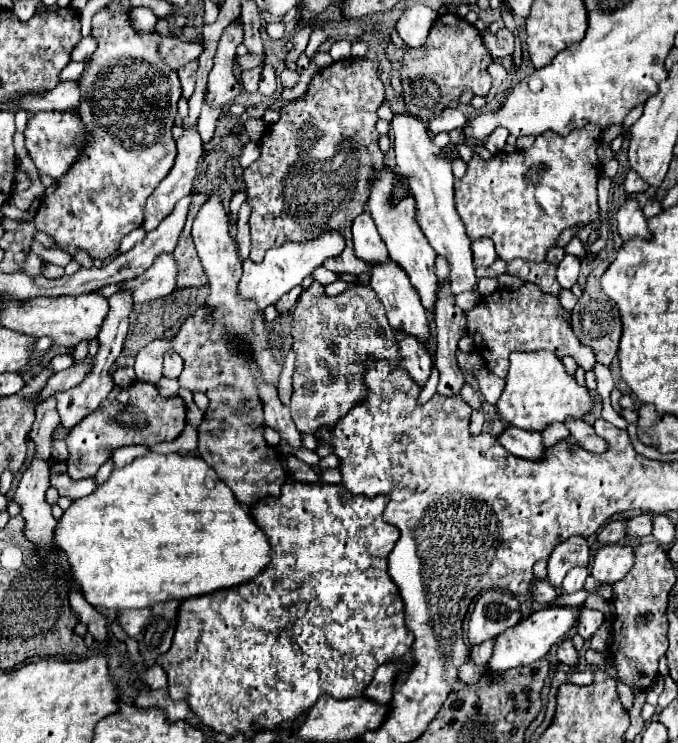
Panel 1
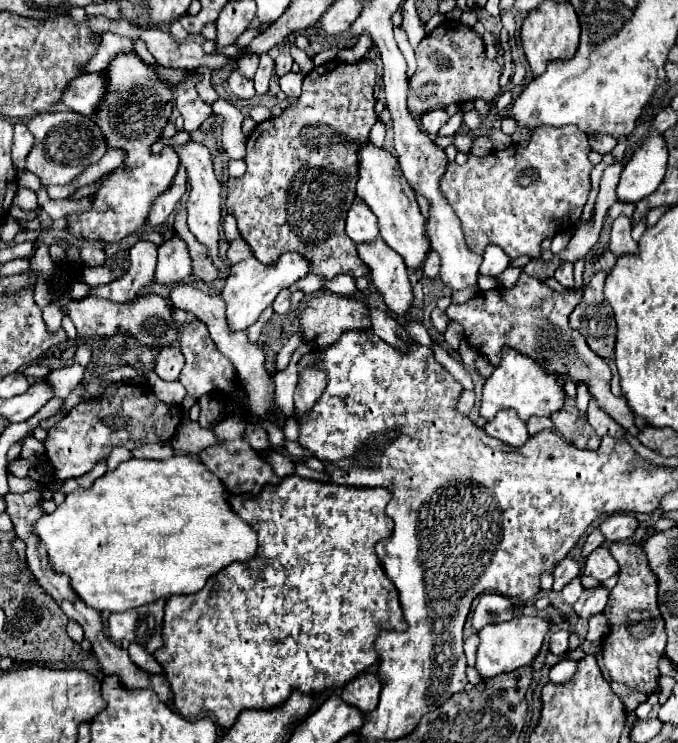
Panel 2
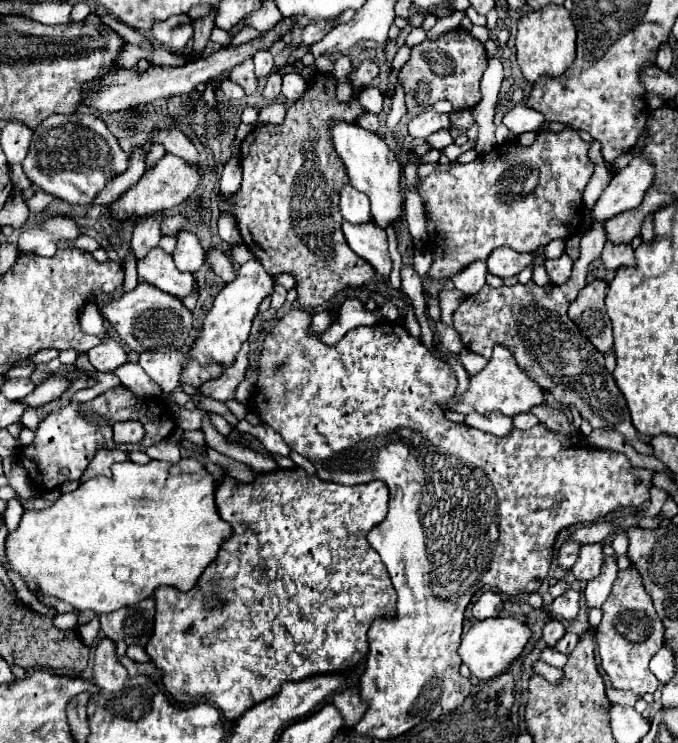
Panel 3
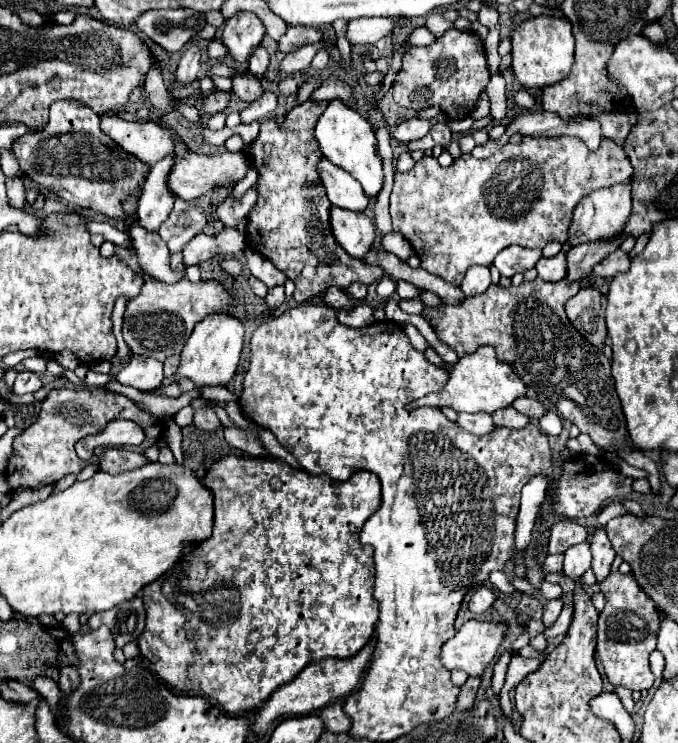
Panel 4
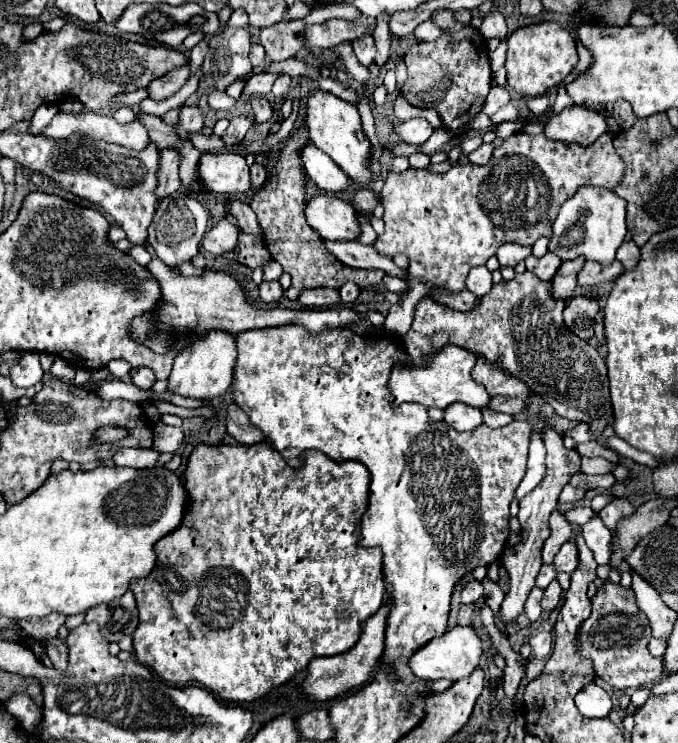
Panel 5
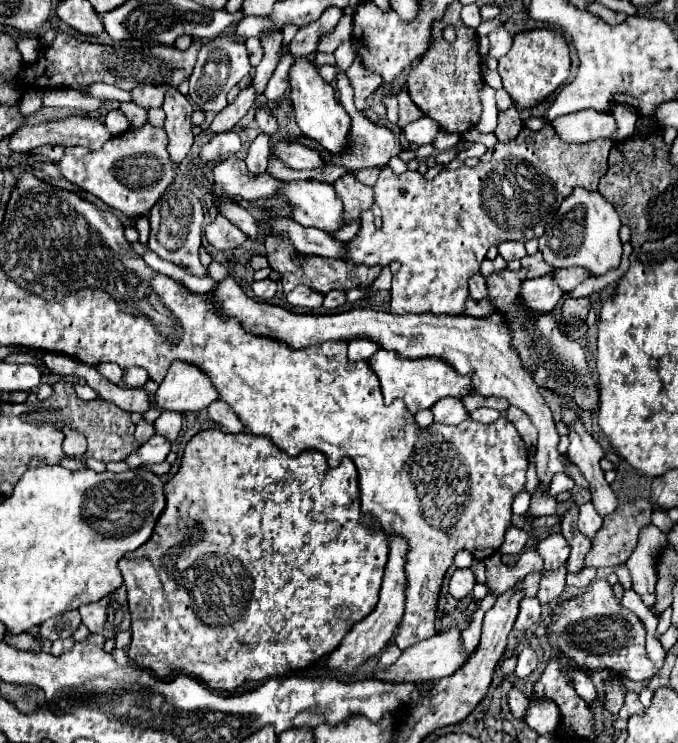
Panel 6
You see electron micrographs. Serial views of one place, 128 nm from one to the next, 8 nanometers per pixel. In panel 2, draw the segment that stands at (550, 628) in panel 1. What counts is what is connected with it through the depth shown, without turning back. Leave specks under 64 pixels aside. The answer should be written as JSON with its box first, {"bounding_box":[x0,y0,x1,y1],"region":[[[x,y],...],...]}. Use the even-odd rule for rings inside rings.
{"bounding_box":[476,616,550,678],"region":[[[516,616],[508,622],[500,622],[500,624],[488,624],[484,626],[478,636],[480,636],[480,644],[476,650],[476,670],[482,678],[492,678],[498,676],[502,672],[512,672],[520,666],[526,666],[532,662],[532,658],[540,652],[544,634],[548,632],[550,622],[546,618],[538,618],[538,616]]]}

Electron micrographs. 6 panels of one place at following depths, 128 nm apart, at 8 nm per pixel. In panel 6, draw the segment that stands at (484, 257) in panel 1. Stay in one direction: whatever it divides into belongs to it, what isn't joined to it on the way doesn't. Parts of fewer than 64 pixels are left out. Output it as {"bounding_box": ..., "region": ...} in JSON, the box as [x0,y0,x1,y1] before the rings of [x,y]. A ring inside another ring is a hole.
{"bounding_box":[498,242,526,262],"region":[[[502,242],[498,244],[498,250],[500,250],[500,256],[508,262],[508,260],[514,260],[514,258],[524,258],[526,256],[526,250],[524,250],[524,244],[522,242]]]}

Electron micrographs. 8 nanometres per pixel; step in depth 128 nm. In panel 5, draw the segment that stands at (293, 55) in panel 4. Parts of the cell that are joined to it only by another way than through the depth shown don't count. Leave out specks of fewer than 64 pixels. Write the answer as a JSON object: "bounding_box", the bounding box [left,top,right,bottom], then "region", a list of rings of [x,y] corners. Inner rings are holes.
{"bounding_box":[240,72,274,102],"region":[[[254,72],[245,83],[240,100],[247,102],[251,97],[267,95],[274,84],[274,74],[268,72]]]}

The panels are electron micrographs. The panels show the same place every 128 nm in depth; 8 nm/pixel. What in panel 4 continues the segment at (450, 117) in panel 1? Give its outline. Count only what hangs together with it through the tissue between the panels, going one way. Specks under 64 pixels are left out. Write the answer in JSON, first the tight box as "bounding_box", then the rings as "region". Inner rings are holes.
{"bounding_box":[388,113,472,142],"region":[[[440,113],[438,118],[432,118],[432,120],[410,118],[410,120],[406,120],[406,122],[398,124],[398,126],[394,126],[394,128],[388,126],[388,130],[390,130],[390,136],[392,136],[392,138],[396,138],[396,140],[400,140],[400,142],[412,142],[412,140],[418,140],[418,138],[424,138],[424,136],[430,132],[430,128],[432,128],[438,120],[440,120],[440,122],[446,122],[446,116]],[[466,116],[462,120],[450,120],[447,119],[447,124],[451,128],[453,133],[466,133],[470,132],[470,128],[472,128],[472,118],[470,116]]]}

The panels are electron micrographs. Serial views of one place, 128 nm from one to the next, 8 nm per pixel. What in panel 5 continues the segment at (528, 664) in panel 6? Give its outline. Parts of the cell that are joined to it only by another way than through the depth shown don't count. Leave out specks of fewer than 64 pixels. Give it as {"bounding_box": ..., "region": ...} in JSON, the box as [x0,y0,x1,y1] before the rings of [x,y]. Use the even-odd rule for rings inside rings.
{"bounding_box":[528,632,552,664],"region":[[[538,632],[530,638],[530,648],[532,648],[532,656],[528,658],[528,664],[540,662],[542,658],[546,658],[552,650],[552,632]]]}

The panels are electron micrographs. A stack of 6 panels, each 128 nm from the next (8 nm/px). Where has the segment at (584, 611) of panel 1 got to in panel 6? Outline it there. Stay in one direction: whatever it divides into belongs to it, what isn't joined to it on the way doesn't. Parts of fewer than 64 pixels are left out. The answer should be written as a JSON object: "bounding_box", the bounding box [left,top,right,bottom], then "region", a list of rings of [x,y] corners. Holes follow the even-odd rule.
{"bounding_box":[578,502,602,538],"region":[[[592,502],[582,504],[580,506],[580,516],[578,516],[578,528],[580,528],[580,532],[586,534],[588,538],[592,538],[600,526],[602,526],[602,518],[600,518],[600,514],[596,514]]]}

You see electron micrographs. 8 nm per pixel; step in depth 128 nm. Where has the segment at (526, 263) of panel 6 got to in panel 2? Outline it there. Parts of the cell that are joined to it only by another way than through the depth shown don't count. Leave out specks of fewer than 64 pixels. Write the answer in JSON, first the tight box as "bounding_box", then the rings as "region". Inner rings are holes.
{"bounding_box":[554,262,574,288],"region":[[[560,262],[560,268],[556,268],[556,274],[554,278],[566,286],[566,288],[572,288],[574,286],[574,276],[572,276],[572,264],[570,262]]]}

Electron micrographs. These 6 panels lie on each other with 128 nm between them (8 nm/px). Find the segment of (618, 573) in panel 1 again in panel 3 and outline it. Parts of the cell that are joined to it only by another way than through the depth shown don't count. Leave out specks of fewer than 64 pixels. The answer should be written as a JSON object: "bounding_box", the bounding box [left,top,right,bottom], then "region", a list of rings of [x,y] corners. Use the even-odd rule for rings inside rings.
{"bounding_box":[572,542,604,580],"region":[[[600,542],[582,546],[578,552],[578,560],[572,566],[572,574],[578,580],[592,580],[594,576],[598,576],[602,560],[604,560],[604,556],[602,556],[602,544]]]}

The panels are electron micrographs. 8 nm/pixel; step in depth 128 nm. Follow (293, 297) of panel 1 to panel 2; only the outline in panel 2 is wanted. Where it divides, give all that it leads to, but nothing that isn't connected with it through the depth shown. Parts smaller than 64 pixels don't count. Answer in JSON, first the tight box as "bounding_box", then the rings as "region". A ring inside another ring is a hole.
{"bounding_box":[272,290,290,314],"region":[[[288,290],[280,292],[280,296],[274,300],[272,308],[274,308],[276,314],[286,314],[290,310],[290,292]]]}

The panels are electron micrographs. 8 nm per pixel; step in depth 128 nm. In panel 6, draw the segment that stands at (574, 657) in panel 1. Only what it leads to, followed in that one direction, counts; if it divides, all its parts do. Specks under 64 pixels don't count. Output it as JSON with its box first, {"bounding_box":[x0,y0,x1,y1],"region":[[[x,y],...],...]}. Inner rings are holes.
{"bounding_box":[538,566,566,604],"region":[[[560,566],[552,572],[542,570],[542,578],[540,578],[540,590],[538,590],[538,600],[542,604],[548,604],[552,600],[556,600],[562,590],[566,586],[566,566]]]}

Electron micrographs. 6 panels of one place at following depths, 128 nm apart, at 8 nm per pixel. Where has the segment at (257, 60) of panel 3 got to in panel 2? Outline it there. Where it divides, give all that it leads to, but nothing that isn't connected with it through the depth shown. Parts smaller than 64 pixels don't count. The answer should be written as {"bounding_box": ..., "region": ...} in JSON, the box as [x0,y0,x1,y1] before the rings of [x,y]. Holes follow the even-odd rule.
{"bounding_box":[254,54,274,94],"region":[[[262,54],[260,66],[258,66],[256,76],[254,76],[254,88],[258,94],[264,94],[268,90],[268,82],[270,82],[272,72],[274,72],[274,60],[268,54]]]}

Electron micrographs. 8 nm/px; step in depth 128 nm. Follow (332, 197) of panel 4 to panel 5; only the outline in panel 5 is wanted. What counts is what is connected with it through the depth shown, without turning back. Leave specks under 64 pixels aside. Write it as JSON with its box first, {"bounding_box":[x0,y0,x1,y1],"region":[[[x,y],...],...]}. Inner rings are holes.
{"bounding_box":[304,142,348,192],"region":[[[310,142],[304,146],[304,170],[324,192],[340,192],[348,186],[348,176],[344,176],[328,154],[320,152]]]}

